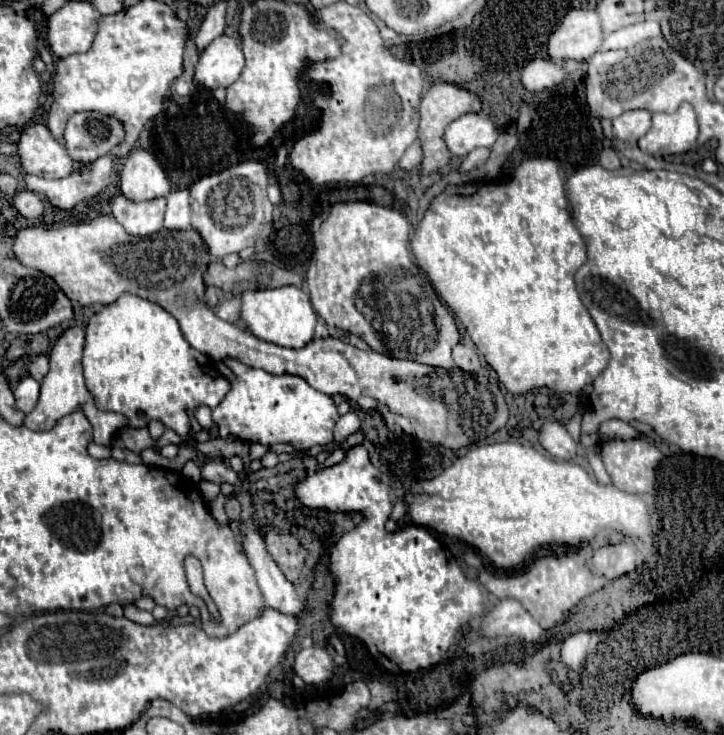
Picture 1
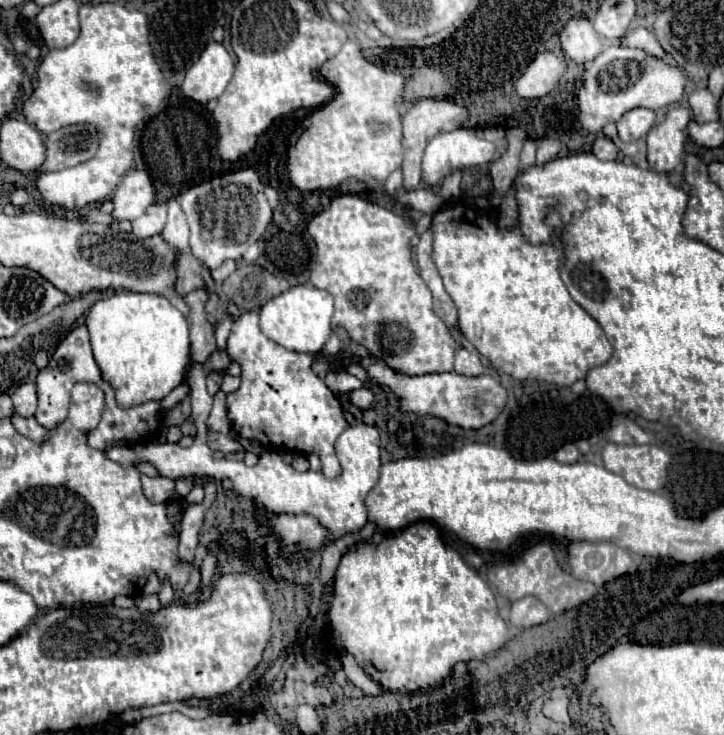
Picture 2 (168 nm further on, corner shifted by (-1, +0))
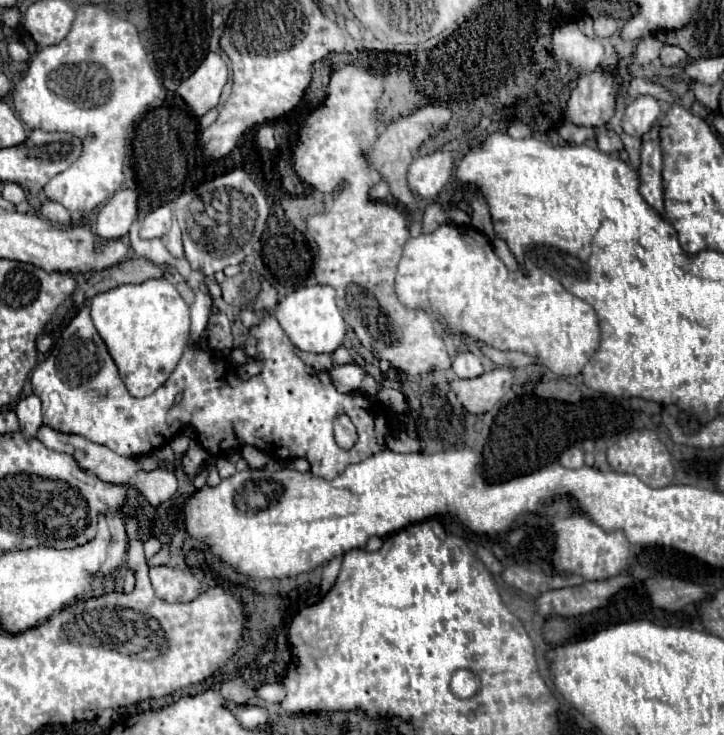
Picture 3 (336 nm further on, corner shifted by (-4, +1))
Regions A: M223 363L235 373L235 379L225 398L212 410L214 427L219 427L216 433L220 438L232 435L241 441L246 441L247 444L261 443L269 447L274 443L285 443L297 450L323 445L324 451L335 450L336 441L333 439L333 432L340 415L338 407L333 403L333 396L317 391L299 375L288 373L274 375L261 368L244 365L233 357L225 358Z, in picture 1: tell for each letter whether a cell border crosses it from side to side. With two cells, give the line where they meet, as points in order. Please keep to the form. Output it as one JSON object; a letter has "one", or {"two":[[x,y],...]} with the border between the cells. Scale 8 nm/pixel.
{"A":"one"}

